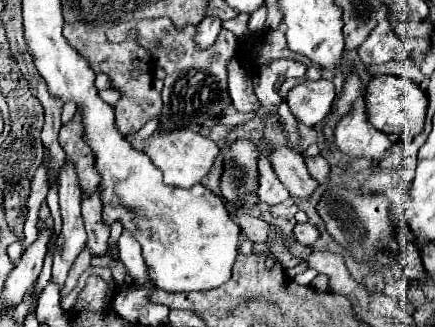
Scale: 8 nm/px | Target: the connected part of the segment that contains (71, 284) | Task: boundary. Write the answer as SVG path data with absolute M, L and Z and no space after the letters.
M85 249L85 251L75 259L75 265L71 267L71 273L69 273L69 277L67 277L67 283L65 283L63 291L61 291L61 295L69 295L69 293L75 289L79 275L81 275L89 265L91 265L91 255L89 255L87 249Z

